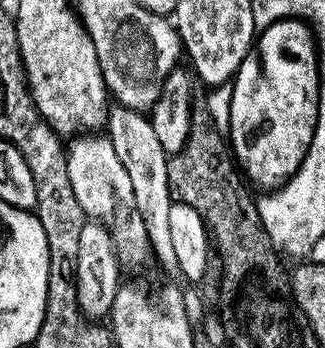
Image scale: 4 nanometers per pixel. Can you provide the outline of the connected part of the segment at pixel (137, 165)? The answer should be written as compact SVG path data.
M114 103L109 106L104 129L116 151L116 159L124 163L124 171L128 171L128 179L132 179L134 208L144 219L153 256L158 256L159 263L168 272L172 275L177 274L178 264L168 227L168 211L172 204L168 187L168 154L164 151L164 147L160 147L160 139L156 139L156 131L152 131L149 116L145 112L126 109Z

